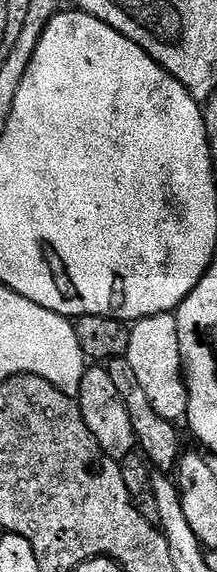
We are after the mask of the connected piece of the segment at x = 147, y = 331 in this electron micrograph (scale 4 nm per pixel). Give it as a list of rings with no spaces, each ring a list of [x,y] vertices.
[[[162,313],[147,316],[136,322],[130,330],[129,351],[125,359],[133,367],[136,377],[145,387],[149,403],[152,404],[157,415],[161,415],[167,421],[182,420],[188,409],[188,389],[174,314]]]

